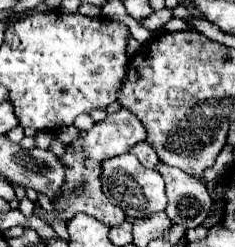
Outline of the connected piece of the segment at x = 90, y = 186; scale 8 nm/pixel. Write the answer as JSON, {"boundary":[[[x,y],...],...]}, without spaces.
{"boundary":[[[119,109],[113,115],[107,115],[101,123],[95,123],[89,131],[81,131],[77,139],[65,145],[65,153],[59,157],[61,165],[65,165],[65,183],[61,193],[53,199],[55,217],[63,221],[71,221],[77,213],[91,215],[105,223],[107,227],[117,227],[125,221],[125,213],[109,203],[105,193],[101,191],[101,163],[115,155],[125,153],[135,143],[145,141],[145,127],[129,109]]]}

